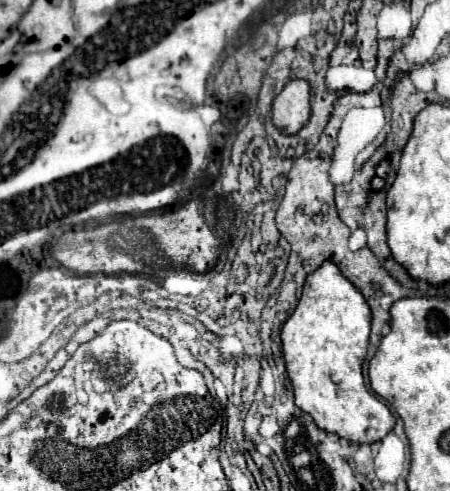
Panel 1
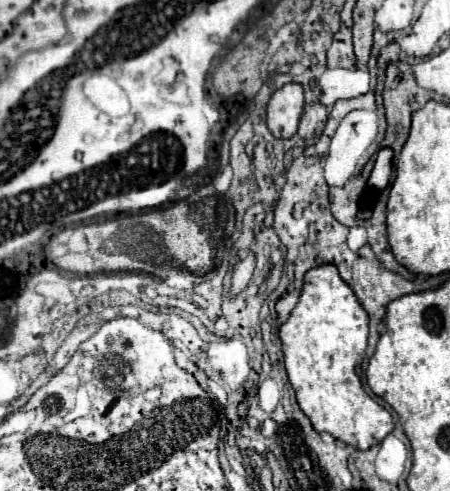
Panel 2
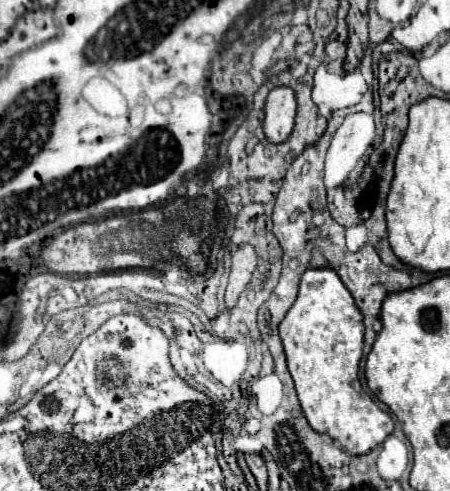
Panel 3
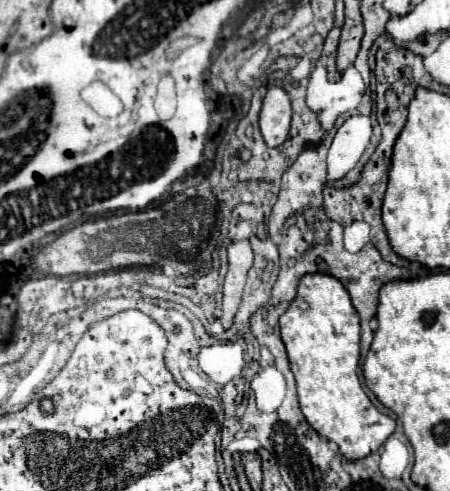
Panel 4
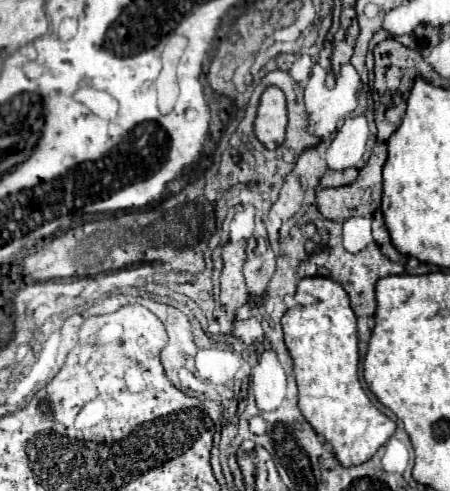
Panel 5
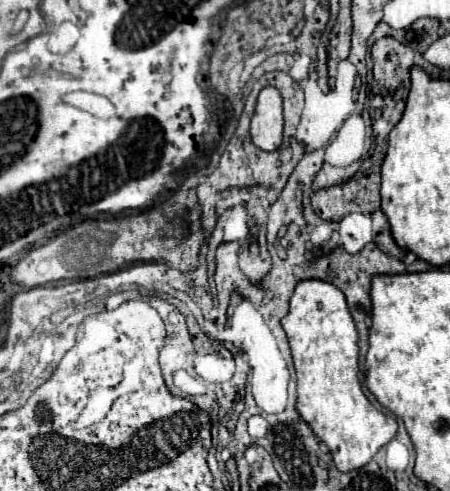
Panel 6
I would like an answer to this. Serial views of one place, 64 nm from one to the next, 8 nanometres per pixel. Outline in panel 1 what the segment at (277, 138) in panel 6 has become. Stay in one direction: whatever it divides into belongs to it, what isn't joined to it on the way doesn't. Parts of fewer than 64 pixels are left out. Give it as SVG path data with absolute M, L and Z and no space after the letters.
M290 80L272 102L272 124L286 136L296 134L310 116L310 86L306 80Z

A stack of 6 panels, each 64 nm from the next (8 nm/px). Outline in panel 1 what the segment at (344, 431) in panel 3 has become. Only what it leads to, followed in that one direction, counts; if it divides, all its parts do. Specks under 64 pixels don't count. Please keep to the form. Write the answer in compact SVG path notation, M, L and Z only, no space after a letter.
M324 262L308 274L304 294L280 334L296 404L314 418L318 428L356 444L380 442L396 422L390 408L364 386L362 362L366 358L368 336L370 308L364 296L332 262Z

